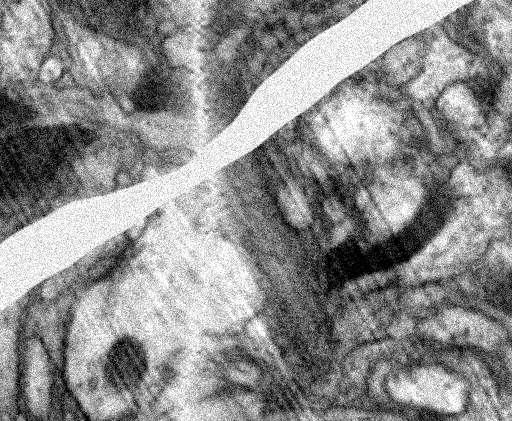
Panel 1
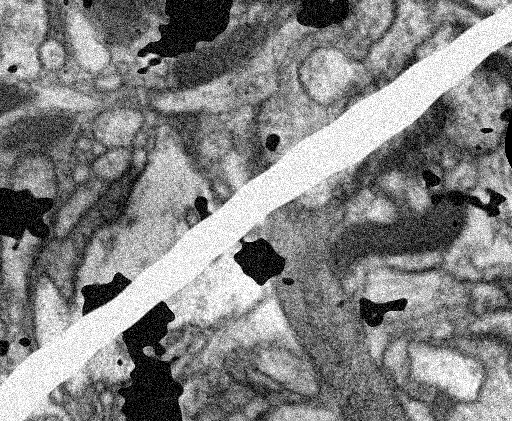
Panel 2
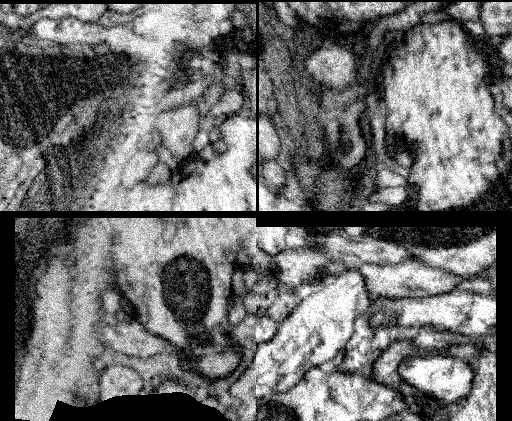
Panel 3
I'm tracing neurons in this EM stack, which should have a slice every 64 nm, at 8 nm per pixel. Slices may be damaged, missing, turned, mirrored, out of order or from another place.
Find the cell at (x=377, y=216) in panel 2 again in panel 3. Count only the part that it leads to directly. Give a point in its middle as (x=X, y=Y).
(x=392, y=196)

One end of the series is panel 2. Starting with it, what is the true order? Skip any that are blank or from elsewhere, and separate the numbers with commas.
2, 1, 3

